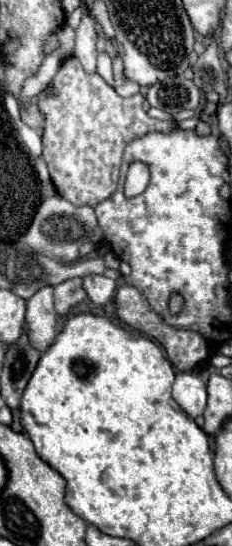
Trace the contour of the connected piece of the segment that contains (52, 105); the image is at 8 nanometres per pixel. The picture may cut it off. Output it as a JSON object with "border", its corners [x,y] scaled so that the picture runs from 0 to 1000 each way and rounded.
{"border":[[[293,103],[267,114],[190,176],[164,183],[164,198],[190,212],[181,286],[207,300],[224,337],[267,363],[328,377],[414,381],[414,374],[483,359],[509,344],[543,264],[638,242],[724,245],[767,234],[767,223],[647,216],[612,198],[603,172],[526,179],[422,136],[362,132],[328,103]]]}

